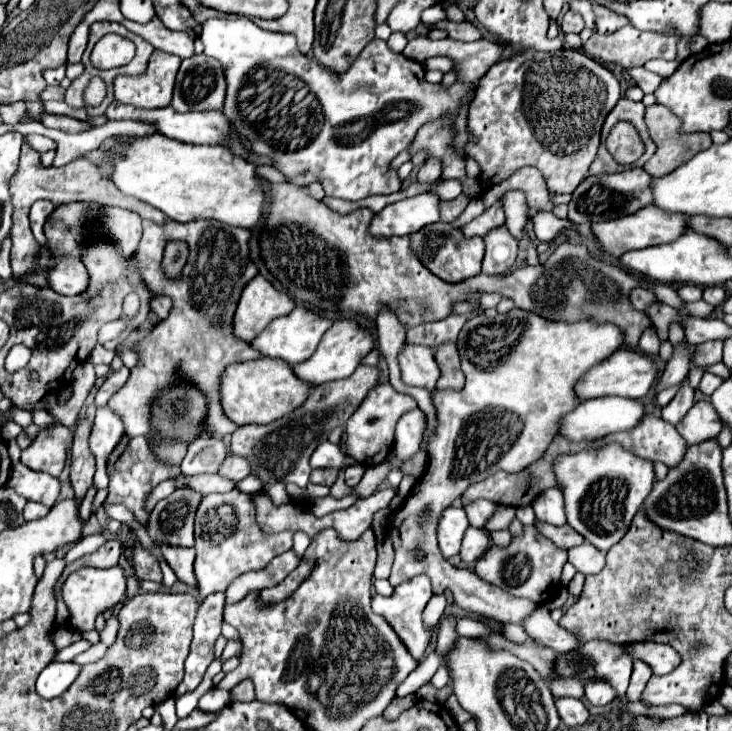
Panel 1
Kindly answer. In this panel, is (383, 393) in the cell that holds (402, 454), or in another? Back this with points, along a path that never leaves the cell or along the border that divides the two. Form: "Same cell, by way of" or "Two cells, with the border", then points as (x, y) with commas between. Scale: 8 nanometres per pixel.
Two cells, with the border (391, 456), (393, 454), (395, 427), (398, 423), (398, 420), (406, 412), (408, 412), (408, 410), (413, 410), (417, 407)

